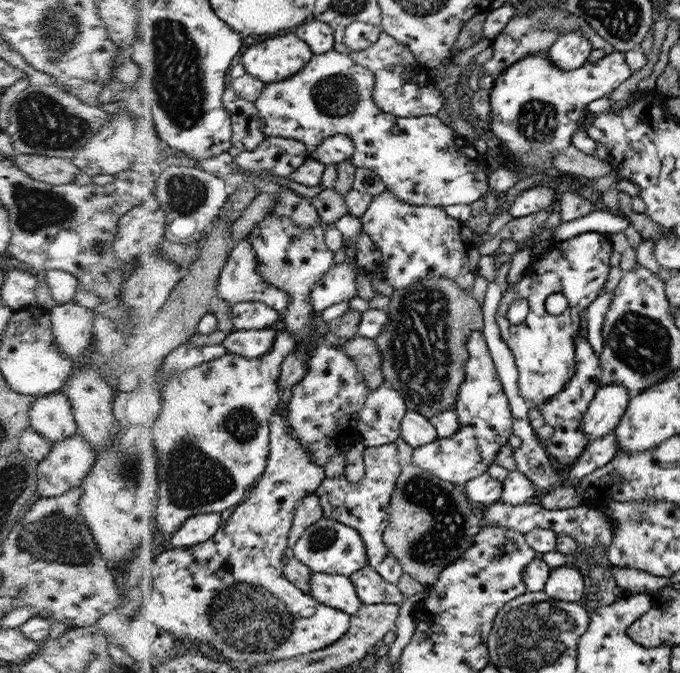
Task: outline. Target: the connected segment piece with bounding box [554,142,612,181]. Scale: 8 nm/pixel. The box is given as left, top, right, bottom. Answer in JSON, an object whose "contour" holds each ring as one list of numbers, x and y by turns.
{"contour":[[572,142,566,149,554,153,554,167,562,172,585,176,591,181,606,176,612,170,608,160,588,155,574,147]]}

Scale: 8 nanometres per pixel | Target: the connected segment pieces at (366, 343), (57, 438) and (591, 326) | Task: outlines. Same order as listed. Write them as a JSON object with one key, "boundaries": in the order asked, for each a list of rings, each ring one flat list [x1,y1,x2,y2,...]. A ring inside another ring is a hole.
{"boundaries":[[[358,336,349,339,342,347,362,368,370,394,376,393,388,382,384,374,385,358,382,356,382,350,378,346,377,339]],[[63,390,38,396,30,407,30,427,42,433,50,444,58,443,77,432,72,404]],[[613,292,603,293,602,296,598,296,598,300,594,300,594,304,590,304,590,308,584,312,584,328,588,333,587,340,592,346,594,353,599,357,603,350,602,326,613,298]]]}

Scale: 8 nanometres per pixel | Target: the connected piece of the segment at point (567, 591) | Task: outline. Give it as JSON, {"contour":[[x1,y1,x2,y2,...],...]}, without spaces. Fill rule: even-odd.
{"contour":[[561,566,551,569,543,591,558,600,579,602,584,588,586,584,580,570,574,570,574,566]]}

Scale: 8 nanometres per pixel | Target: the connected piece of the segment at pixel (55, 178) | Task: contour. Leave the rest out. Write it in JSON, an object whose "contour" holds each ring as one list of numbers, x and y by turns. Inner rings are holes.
{"contour":[[15,154,15,165,30,178,53,185,76,181,80,172,72,159,49,157,40,154]]}

